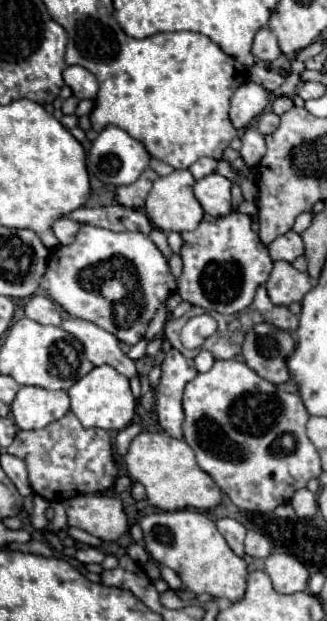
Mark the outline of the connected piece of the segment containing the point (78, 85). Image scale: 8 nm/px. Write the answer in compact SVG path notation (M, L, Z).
M67 66L63 72L63 80L79 100L83 100L83 98L93 100L97 96L97 80L83 66Z

